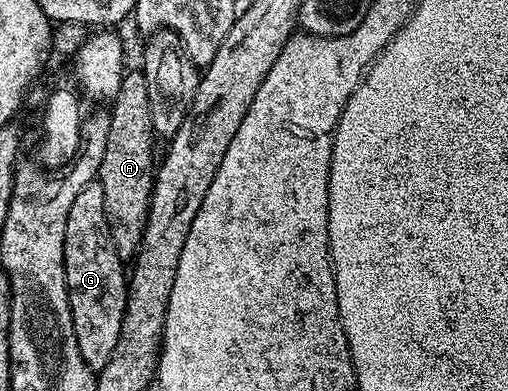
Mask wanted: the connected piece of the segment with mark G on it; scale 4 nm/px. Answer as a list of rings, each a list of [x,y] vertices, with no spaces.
[[[97,181],[84,185],[76,201],[72,201],[72,209],[68,212],[68,225],[64,229],[64,273],[76,345],[80,345],[80,357],[84,357],[90,370],[95,373],[108,365],[112,349],[116,349],[116,341],[120,337],[128,294],[128,275],[125,270],[122,272],[122,267],[124,260],[116,253],[116,245],[112,245],[112,233],[108,229],[108,217],[104,213],[104,189]]]

